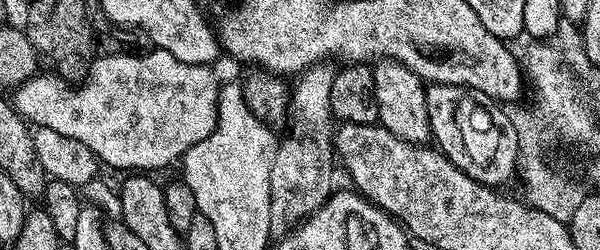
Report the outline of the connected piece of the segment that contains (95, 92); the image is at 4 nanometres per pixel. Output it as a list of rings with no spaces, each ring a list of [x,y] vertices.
[[[151,49],[148,55],[102,55],[92,62],[82,85],[72,85],[54,73],[39,73],[34,79],[28,79],[17,91],[23,98],[17,103],[19,114],[36,128],[57,129],[64,137],[81,141],[100,164],[107,166],[108,163],[122,173],[155,173],[151,171],[169,166],[174,159],[176,162],[193,145],[213,133],[215,116],[219,114],[221,83],[215,80],[210,66],[182,63],[168,51],[158,49]]]

